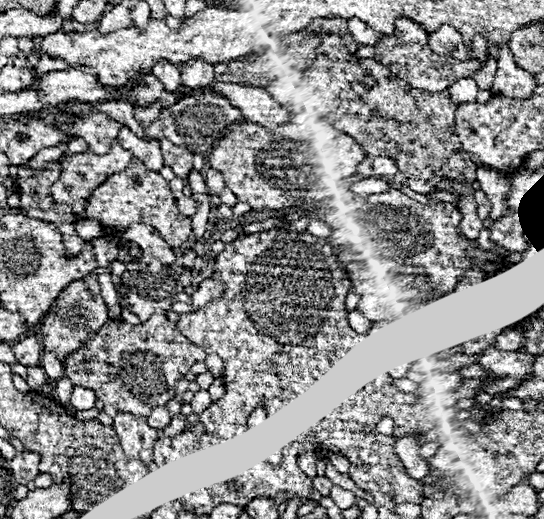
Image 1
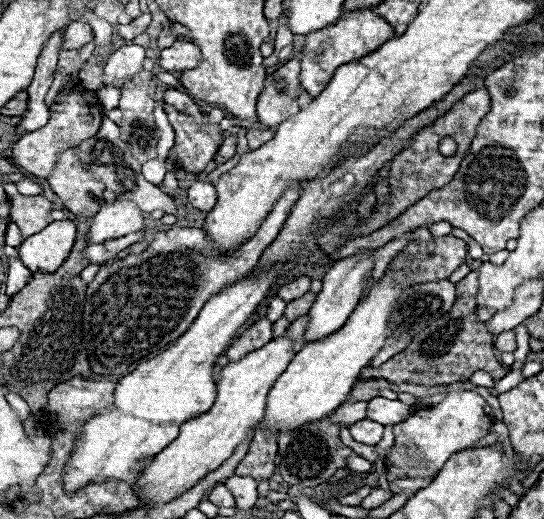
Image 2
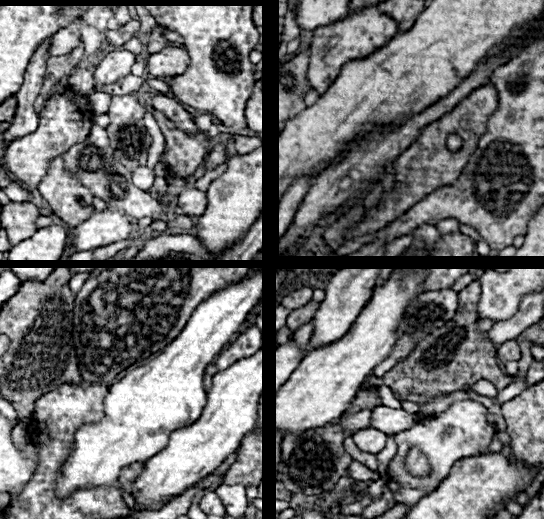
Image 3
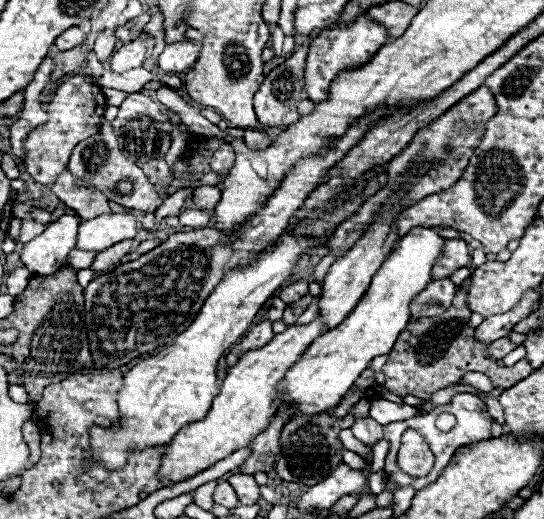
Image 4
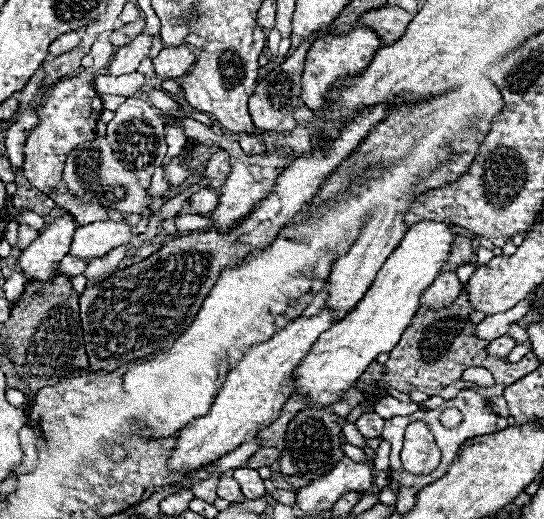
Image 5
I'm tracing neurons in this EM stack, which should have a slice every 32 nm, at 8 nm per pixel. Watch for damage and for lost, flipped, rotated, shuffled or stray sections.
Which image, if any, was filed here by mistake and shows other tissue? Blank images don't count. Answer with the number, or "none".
1

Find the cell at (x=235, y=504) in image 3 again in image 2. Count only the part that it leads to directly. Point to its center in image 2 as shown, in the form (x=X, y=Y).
(x=244, y=489)

